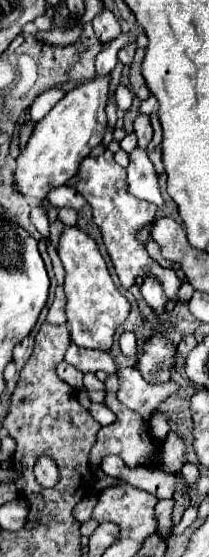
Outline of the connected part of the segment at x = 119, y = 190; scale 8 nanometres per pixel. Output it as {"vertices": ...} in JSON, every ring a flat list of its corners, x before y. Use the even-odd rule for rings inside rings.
{"vertices":[[106,150,102,156,98,158,86,158,80,164,80,172,78,172,78,182,74,186,74,190,78,194,82,194,86,198,86,202,92,208,92,220,94,224,100,228,104,246,110,254,110,260,116,268,118,280,125,289,130,289,136,282,136,278,144,278,144,276,152,276,160,282,162,290,166,292,168,298,174,298,176,290,180,288,180,280,176,276,176,272,172,268,162,268,156,260,152,260,144,248,144,244,138,242,136,234,142,226,152,224,156,220,156,206,134,198,128,192,128,184,126,184,126,170,114,162,114,156,110,150]]}

